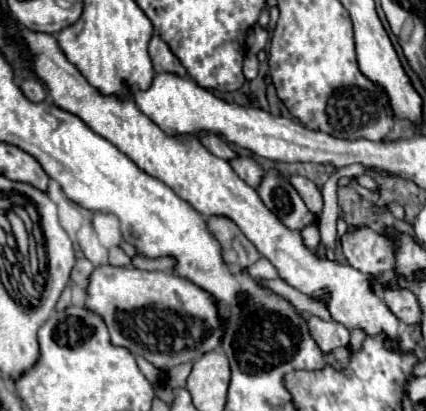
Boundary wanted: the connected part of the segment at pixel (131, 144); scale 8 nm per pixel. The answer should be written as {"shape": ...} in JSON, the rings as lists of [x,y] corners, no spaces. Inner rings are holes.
{"shape":[[[21,30],[23,40],[29,44],[29,52],[33,56],[33,68],[37,72],[37,76],[41,78],[41,82],[47,86],[53,102],[67,112],[73,112],[75,116],[79,116],[93,132],[97,132],[99,136],[107,138],[111,144],[115,144],[121,152],[125,152],[143,172],[147,172],[149,176],[165,182],[177,196],[181,196],[185,202],[189,202],[197,212],[201,212],[203,216],[227,216],[231,218],[241,232],[257,246],[257,250],[261,252],[261,256],[265,256],[279,272],[279,276],[291,284],[293,288],[297,288],[299,292],[313,296],[315,300],[325,300],[327,310],[331,312],[333,320],[345,324],[347,328],[363,328],[369,336],[377,334],[377,332],[385,332],[389,336],[389,346],[395,342],[397,338],[397,328],[399,328],[399,320],[397,316],[393,316],[393,312],[389,312],[389,308],[385,308],[385,302],[379,294],[375,294],[371,290],[371,276],[369,274],[361,274],[359,270],[355,270],[353,266],[341,266],[339,262],[331,262],[331,260],[319,260],[313,252],[309,252],[303,242],[301,242],[301,234],[293,232],[289,228],[285,228],[285,224],[281,224],[277,220],[277,216],[273,216],[265,204],[261,202],[259,194],[247,186],[235,172],[233,168],[229,168],[229,162],[213,156],[197,138],[193,136],[167,136],[161,128],[157,128],[157,124],[153,124],[137,106],[131,98],[121,98],[117,94],[105,96],[101,94],[97,88],[93,88],[85,76],[81,76],[81,72],[65,58],[65,54],[59,50],[57,40],[51,34],[39,34],[39,32],[29,32],[29,30]]]}

